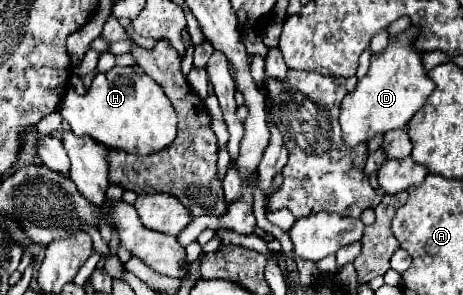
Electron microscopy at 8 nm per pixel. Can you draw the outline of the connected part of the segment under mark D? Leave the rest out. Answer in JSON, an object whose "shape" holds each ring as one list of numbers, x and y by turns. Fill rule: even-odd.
{"shape":[[410,27,408,31,398,35,396,41,390,41,388,49,382,55,370,59,370,69,364,79,358,81,356,89,344,97,340,127,346,147,356,147,374,139,376,135,406,127,416,111,426,103,428,95,434,91,434,83,428,79,422,67,420,53,412,47,414,37,416,29]]}

